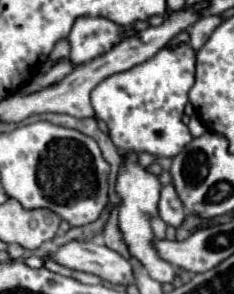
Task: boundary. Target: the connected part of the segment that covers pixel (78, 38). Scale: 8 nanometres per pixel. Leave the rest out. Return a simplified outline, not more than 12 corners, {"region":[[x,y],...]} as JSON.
{"region":[[78,18],[68,36],[72,64],[128,38],[108,18]]}

